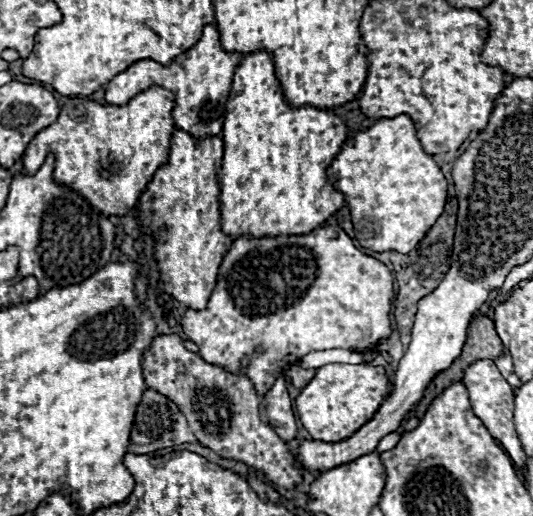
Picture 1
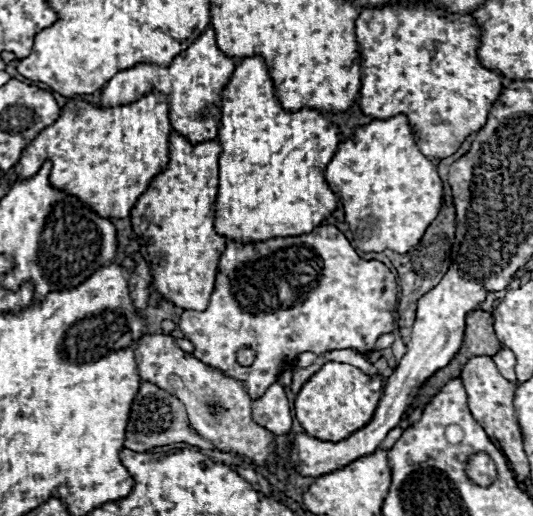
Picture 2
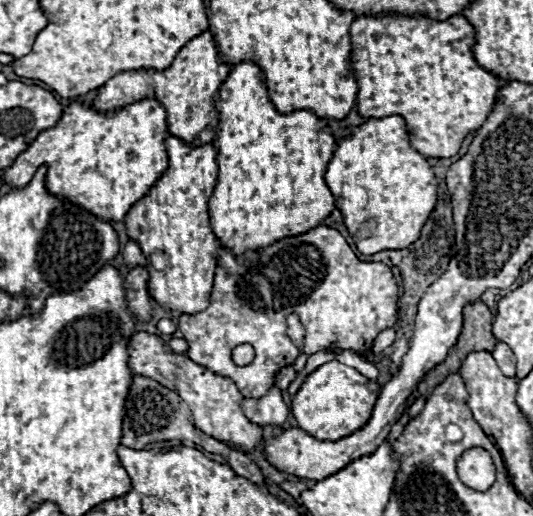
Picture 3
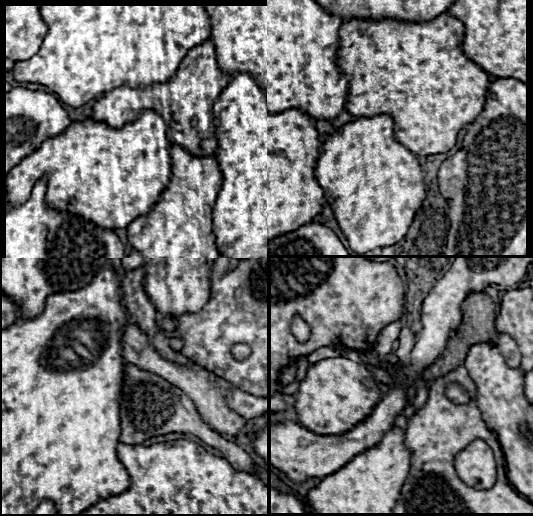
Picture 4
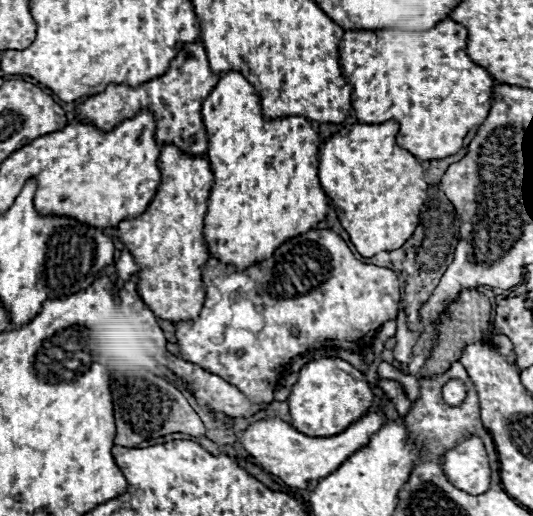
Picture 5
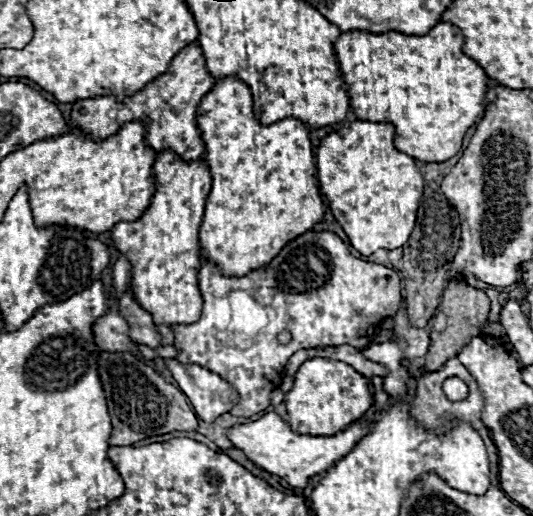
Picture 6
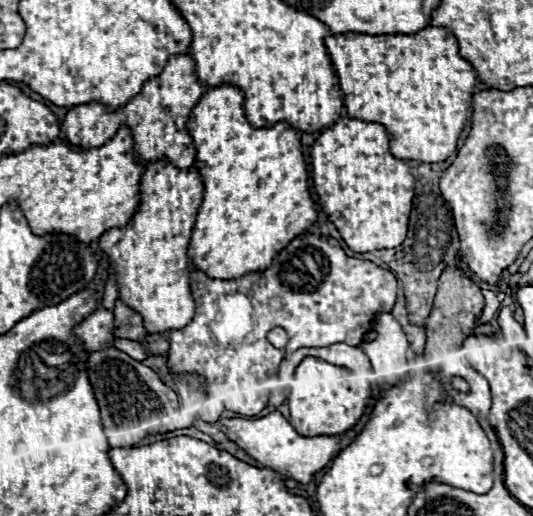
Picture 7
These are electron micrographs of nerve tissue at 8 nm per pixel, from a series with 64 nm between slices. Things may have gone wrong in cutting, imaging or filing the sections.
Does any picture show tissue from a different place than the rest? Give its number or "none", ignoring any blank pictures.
none

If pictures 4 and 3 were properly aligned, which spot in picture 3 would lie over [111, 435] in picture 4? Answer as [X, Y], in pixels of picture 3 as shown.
[110, 438]

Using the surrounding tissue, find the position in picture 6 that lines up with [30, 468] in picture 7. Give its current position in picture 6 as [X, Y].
[26, 469]

